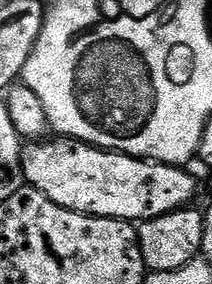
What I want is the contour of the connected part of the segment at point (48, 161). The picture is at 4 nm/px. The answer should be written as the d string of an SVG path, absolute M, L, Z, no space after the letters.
M52 136L47 140L33 142L24 151L24 181L42 192L54 204L79 214L93 214L95 218L121 218L124 222L139 224L146 218L157 218L175 210L183 210L196 194L196 182L187 169L167 166L165 162L150 162L143 158L132 158L129 154L118 154L90 146L76 138Z

